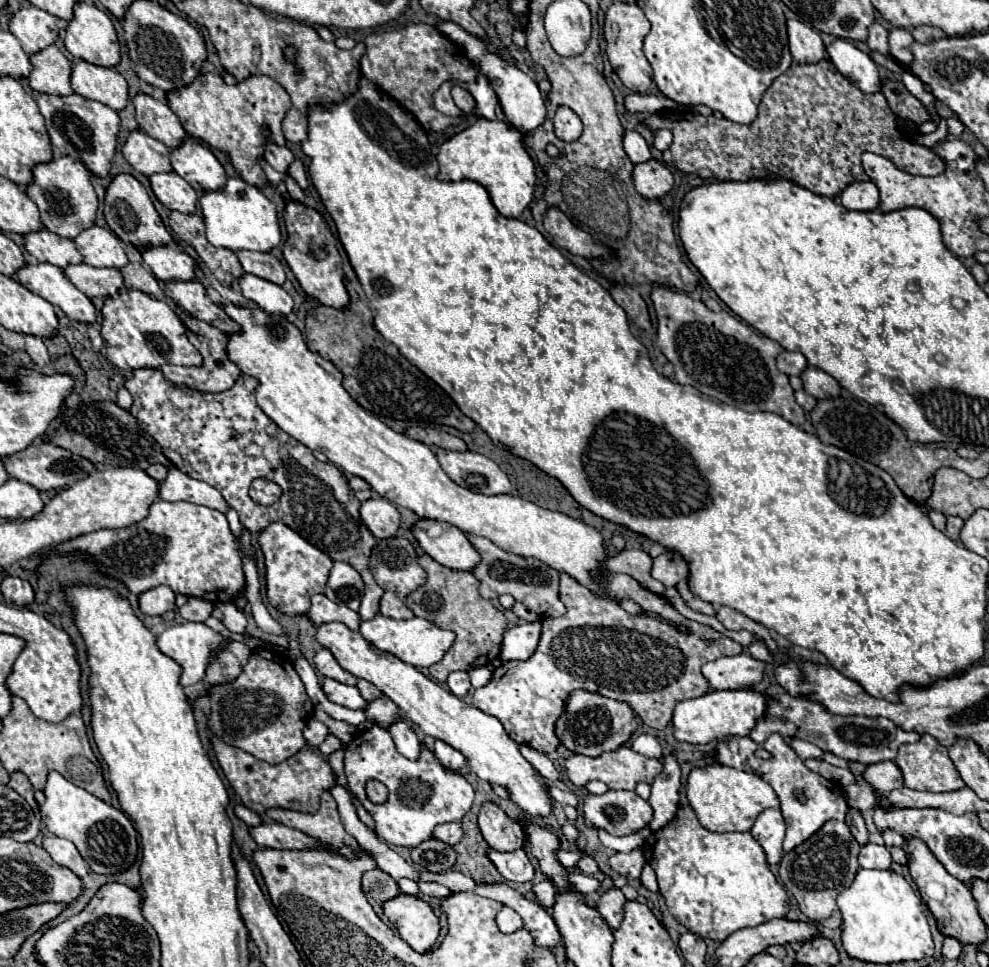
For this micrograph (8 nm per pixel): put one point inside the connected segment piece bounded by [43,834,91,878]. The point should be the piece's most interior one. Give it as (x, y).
(64, 852)

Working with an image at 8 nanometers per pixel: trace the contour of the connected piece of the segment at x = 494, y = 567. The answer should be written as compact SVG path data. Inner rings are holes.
M465 532L465 536L469 538L469 542L475 546L475 550L481 556L479 564L471 570L471 574L479 580L479 594L483 598L491 600L491 598L499 598L501 594L511 594L517 602L523 602L541 618L551 618L551 616L555 618L565 614L565 606L559 600L559 572L555 568L541 564L541 560L523 558L523 556L505 552L487 538L479 538L469 532Z

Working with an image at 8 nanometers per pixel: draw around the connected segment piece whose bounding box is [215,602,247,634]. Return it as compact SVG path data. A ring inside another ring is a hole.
M217 602L215 606L223 612L223 624L225 624L229 630L239 632L239 634L245 632L247 620L245 620L245 614L237 608L235 602Z

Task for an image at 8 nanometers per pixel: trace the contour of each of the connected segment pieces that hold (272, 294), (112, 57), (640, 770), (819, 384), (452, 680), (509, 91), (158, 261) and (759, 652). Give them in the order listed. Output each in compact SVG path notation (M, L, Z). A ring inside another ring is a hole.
M243 274L239 278L241 292L247 300L253 300L259 308L275 314L289 314L293 310L293 298L277 284L269 280L261 280L259 276Z
M85 2L75 4L75 14L69 20L65 48L77 58L99 66L119 64L119 40L111 18L97 6Z
M621 746L613 752L603 752L601 756L597 758L591 758L591 756L577 756L573 754L571 758L565 760L565 772L567 772L567 778L583 788L587 780L601 780L605 782L611 790L635 790L635 786L639 782L647 782L651 784L653 778L661 772L661 762L657 758L647 758L635 750L631 750L631 746Z
M809 366L801 374L801 380L803 380L805 392L815 396L817 400L821 400L821 398L837 398L839 392L841 392L841 386L833 376L829 376L827 372L823 372L819 368L813 368L813 366Z
M451 672L449 678L447 678L447 686L449 686L449 690L451 690L455 696L463 698L463 696L469 692L469 688L471 688L467 672Z
M441 20L441 22L437 22L437 30L441 34L445 34L451 42L455 42L457 46L461 46L463 52L467 54L467 58L471 58L473 64L479 64L479 70L489 78L489 82L491 82L491 86L493 86L493 90L495 90L495 94L497 94L497 98L501 102L501 108L503 108L507 120L515 128L519 128L521 132L531 132L531 130L535 130L535 128L539 128L543 124L543 120L545 120L545 102L543 102L543 94L537 88L535 80L531 80L517 66L513 66L513 64L501 60L497 54L489 52L487 46L485 46L485 42L481 38L465 32L459 24Z
M149 246L143 250L143 264L153 272L155 278L167 280L191 280L193 278L193 258L185 252L165 246Z
M755 640L755 642L747 648L747 652L749 652L753 658L757 658L757 660L773 662L773 658L769 656L769 650L767 650L767 646L765 646L765 642L763 642L763 640Z

